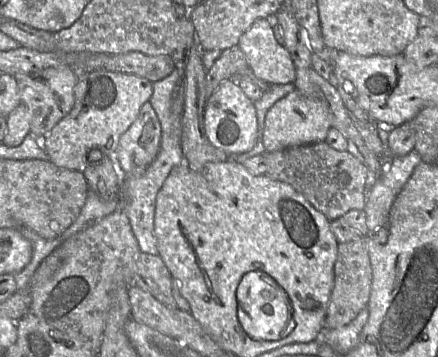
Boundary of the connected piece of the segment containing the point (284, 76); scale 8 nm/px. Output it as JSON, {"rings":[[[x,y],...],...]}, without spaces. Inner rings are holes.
{"rings":[[[269,19],[256,20],[240,37],[238,47],[258,79],[273,84],[294,84],[296,67],[290,53],[274,37]]]}

